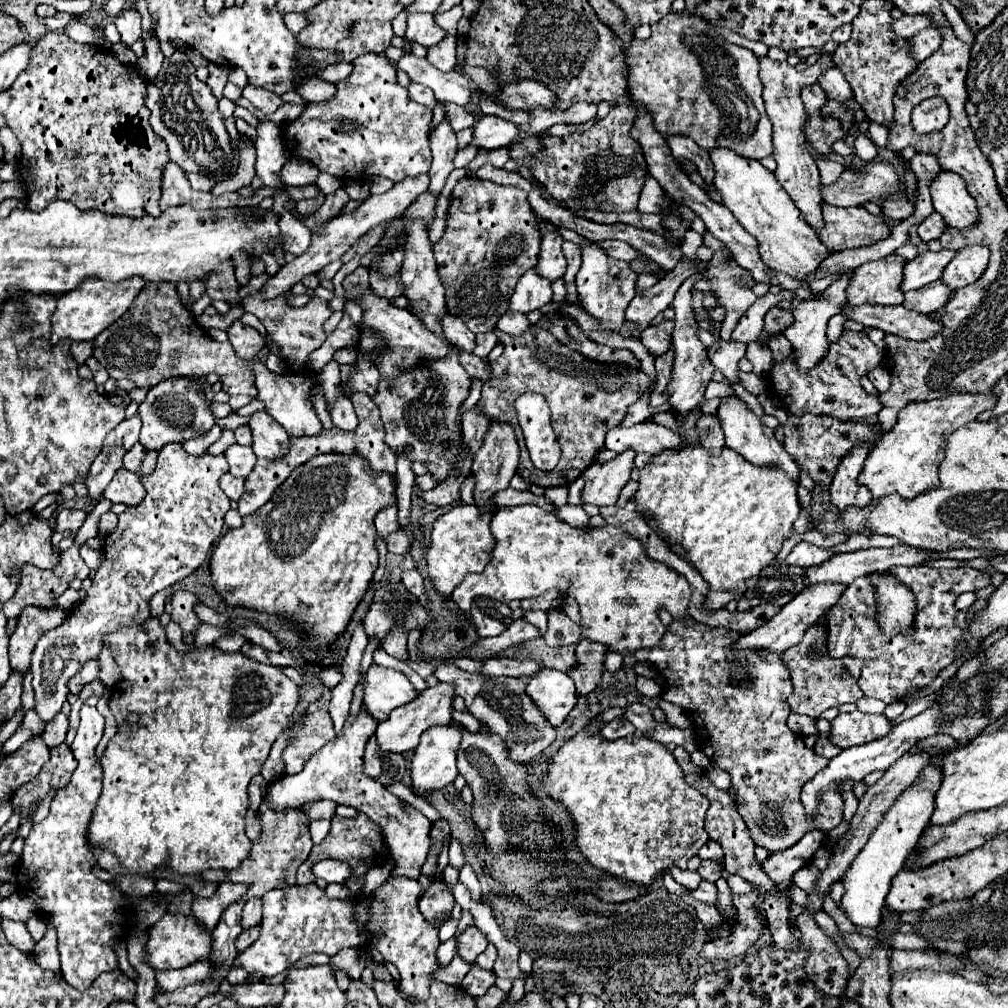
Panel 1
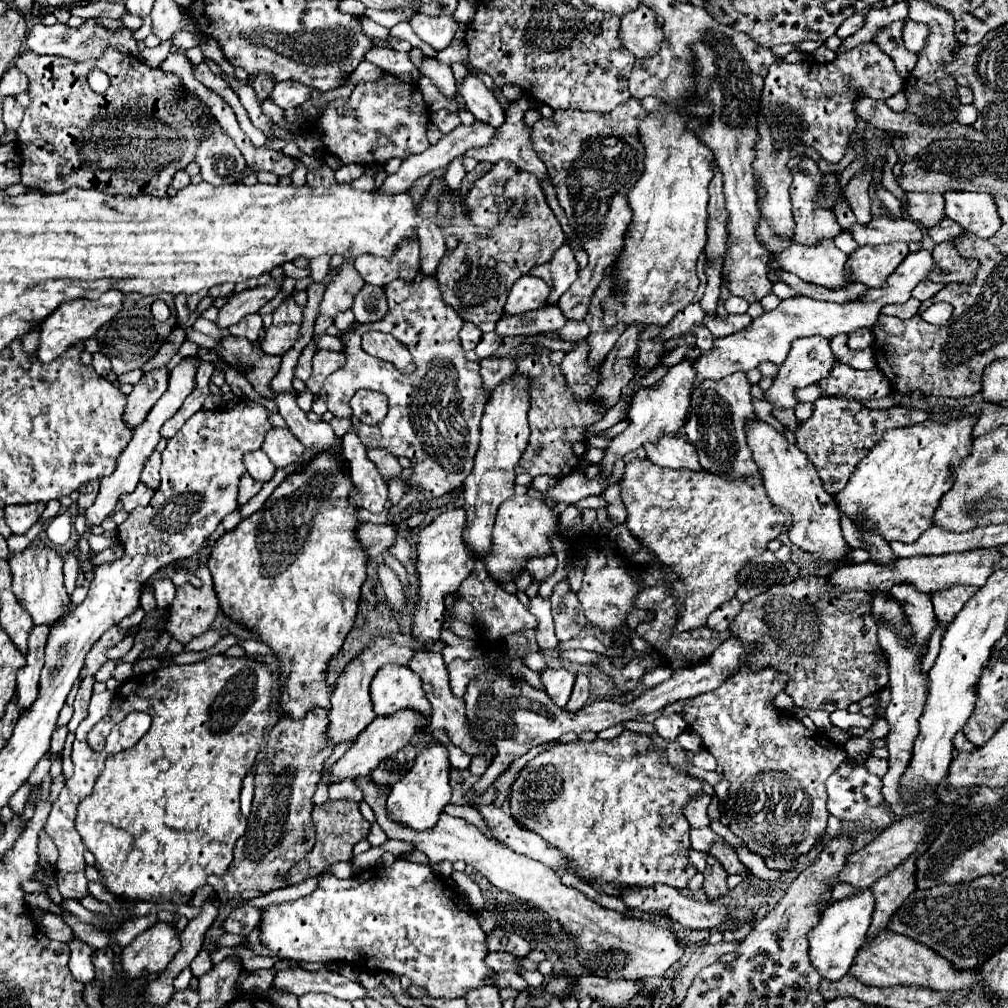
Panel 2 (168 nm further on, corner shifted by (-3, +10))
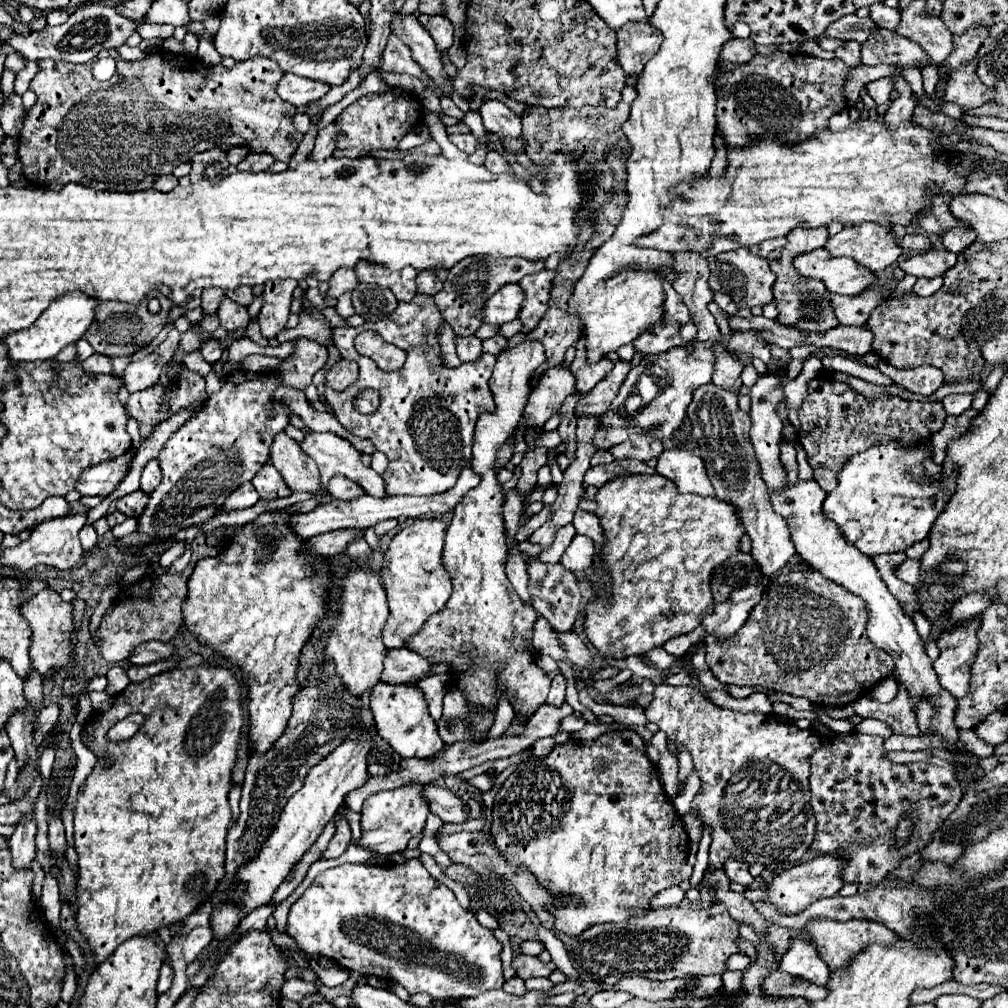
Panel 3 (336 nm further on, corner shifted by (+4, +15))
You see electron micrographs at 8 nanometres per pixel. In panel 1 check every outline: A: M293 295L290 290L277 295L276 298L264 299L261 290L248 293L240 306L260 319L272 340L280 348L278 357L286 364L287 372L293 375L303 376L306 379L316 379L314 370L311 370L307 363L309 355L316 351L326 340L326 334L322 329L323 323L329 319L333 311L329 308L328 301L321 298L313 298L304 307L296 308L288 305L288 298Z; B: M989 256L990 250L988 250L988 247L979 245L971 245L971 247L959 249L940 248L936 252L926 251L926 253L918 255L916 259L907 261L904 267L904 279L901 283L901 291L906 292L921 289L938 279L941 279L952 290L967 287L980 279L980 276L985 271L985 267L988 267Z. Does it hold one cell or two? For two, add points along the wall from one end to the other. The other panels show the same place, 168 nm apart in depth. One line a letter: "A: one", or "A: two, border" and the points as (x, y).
A: one
B: two, border (956, 249), (954, 256), (943, 268), (941, 278)

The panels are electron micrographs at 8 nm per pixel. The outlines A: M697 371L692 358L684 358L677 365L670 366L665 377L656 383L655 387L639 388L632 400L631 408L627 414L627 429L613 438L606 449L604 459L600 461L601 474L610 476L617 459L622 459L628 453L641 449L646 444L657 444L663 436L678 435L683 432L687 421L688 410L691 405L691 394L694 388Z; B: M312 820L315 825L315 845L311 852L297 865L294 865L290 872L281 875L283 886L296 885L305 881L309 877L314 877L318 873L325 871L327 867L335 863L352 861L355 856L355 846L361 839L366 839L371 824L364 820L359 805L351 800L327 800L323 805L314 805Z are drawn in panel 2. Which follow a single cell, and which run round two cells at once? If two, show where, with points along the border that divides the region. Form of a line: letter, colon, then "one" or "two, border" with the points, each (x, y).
A: one
B: one

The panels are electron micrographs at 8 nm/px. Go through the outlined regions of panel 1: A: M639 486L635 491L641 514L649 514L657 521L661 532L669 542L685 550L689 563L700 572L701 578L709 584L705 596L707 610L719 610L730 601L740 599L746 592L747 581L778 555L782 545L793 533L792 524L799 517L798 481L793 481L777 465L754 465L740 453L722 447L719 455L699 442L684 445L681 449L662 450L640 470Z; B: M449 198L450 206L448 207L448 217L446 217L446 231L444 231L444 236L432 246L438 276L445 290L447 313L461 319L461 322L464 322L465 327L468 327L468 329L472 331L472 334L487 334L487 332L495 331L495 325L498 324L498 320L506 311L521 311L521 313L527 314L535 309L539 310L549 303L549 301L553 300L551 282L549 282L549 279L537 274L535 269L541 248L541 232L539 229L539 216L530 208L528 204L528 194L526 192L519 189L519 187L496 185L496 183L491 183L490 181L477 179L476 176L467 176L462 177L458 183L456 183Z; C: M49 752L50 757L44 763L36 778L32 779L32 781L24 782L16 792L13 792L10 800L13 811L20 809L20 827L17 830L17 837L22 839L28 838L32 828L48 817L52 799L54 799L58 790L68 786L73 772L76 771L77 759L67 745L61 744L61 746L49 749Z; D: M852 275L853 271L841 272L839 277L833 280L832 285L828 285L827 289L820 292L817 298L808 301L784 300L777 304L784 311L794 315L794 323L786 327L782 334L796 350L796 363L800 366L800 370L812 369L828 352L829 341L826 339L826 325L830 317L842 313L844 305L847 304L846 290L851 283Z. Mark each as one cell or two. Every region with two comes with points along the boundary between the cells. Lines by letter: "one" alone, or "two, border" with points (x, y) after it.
A: one
B: two, border (534, 268), (529, 269), (515, 284), (511, 297), (508, 300), (509, 309)
C: two, border (57, 790), (54, 788), (32, 813), (33, 817), (31, 820), (35, 824)
D: one

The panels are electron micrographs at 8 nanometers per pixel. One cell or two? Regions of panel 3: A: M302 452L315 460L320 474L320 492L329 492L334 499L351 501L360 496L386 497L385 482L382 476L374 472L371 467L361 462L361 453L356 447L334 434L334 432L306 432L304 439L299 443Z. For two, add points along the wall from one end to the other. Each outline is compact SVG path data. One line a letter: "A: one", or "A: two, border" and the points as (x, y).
A: two, border (327, 490), (327, 482), (334, 475), (340, 474), (353, 479), (365, 494)

